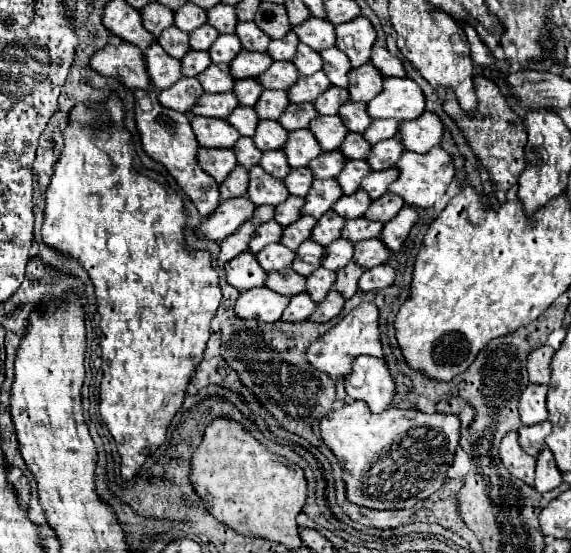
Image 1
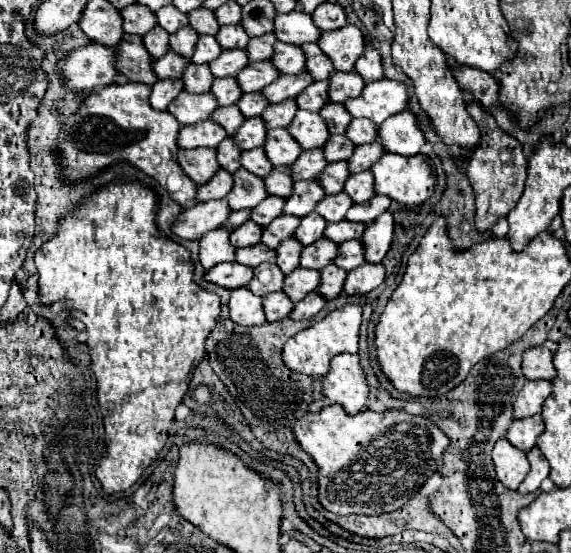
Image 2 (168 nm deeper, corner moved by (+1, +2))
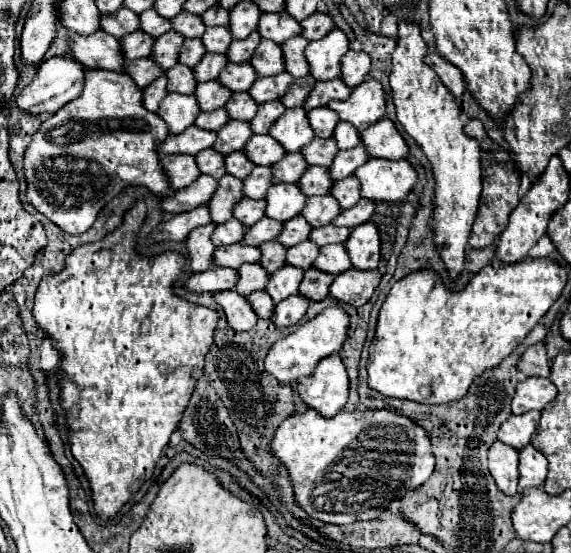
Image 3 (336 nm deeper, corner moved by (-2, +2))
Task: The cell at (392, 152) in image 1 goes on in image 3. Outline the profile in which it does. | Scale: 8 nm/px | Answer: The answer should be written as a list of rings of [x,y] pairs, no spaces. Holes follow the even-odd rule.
[[[357,146],[357,148],[349,148],[349,150],[341,150],[333,164],[331,164],[331,176],[333,180],[341,180],[341,178],[347,178],[351,176],[359,166],[363,166],[365,162],[369,160],[369,154],[365,152],[365,146]]]

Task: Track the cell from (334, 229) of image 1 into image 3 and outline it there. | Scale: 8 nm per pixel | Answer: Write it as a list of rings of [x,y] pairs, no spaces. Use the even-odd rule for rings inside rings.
[[[295,216],[293,220],[285,222],[285,228],[283,228],[283,232],[279,234],[277,240],[283,246],[293,246],[297,242],[309,240],[309,230],[313,230],[313,228],[309,228],[309,222],[303,216]]]

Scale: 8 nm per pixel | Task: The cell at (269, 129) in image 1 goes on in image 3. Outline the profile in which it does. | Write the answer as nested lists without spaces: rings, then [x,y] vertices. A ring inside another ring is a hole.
[[[231,120],[227,122],[221,132],[217,132],[217,144],[213,144],[215,150],[219,150],[221,154],[231,154],[235,150],[243,150],[245,144],[249,142],[249,136],[253,134],[251,124],[249,122],[239,122],[239,120]]]

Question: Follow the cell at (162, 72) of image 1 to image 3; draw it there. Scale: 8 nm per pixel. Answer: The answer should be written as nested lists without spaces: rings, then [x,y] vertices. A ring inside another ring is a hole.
[[[95,32],[91,36],[71,34],[71,56],[85,64],[85,68],[103,68],[125,74],[125,54],[115,36],[107,32]]]

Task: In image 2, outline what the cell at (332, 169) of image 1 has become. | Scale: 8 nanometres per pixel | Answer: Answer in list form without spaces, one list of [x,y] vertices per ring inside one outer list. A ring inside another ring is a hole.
[[[320,148],[304,150],[298,156],[298,160],[290,166],[292,180],[314,180],[314,178],[318,178],[318,172],[322,172],[322,168],[326,168],[322,150]]]

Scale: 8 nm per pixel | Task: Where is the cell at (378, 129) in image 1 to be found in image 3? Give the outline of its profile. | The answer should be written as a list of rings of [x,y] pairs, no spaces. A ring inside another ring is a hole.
[[[339,122],[337,128],[335,128],[335,136],[337,140],[337,146],[341,150],[349,150],[349,148],[355,148],[361,144],[361,134],[357,128],[353,128],[353,124],[345,124],[345,122]]]

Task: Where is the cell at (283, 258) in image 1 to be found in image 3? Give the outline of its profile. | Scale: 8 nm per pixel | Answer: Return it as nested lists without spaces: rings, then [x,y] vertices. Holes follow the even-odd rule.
[[[231,244],[231,246],[219,246],[215,252],[215,264],[217,266],[229,266],[229,268],[239,268],[241,264],[247,262],[259,262],[261,260],[261,250],[255,246],[247,244]]]

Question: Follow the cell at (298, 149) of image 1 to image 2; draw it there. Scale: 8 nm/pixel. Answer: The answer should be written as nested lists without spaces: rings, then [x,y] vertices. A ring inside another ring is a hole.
[[[274,128],[266,132],[264,152],[274,166],[290,166],[302,152],[302,148],[298,146],[296,140],[292,140],[286,128]]]

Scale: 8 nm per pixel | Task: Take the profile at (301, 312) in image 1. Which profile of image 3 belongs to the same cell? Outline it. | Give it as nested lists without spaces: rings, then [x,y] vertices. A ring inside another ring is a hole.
[[[265,290],[253,292],[247,300],[253,304],[253,310],[255,310],[255,314],[259,318],[273,318],[273,314],[275,314],[275,302],[273,302],[273,298]]]

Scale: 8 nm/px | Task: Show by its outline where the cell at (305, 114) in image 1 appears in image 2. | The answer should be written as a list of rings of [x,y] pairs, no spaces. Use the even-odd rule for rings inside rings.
[[[286,100],[286,102],[270,104],[262,112],[262,118],[268,128],[286,128],[286,124],[294,118],[296,110],[298,110],[298,106],[294,104],[294,100]]]

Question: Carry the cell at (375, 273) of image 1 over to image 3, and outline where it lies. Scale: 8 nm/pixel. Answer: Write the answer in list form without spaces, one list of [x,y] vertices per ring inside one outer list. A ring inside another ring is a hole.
[[[351,268],[349,272],[341,272],[335,278],[331,284],[331,296],[353,306],[363,306],[373,296],[379,280],[381,274],[377,270]]]

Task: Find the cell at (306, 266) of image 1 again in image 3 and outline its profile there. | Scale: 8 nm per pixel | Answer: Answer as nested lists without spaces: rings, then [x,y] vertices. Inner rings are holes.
[[[271,240],[271,242],[267,242],[267,244],[261,244],[259,250],[261,250],[261,254],[263,254],[261,266],[263,266],[267,272],[273,274],[273,272],[277,272],[277,270],[281,270],[281,268],[285,266],[285,252],[287,252],[287,248],[285,248],[281,242]]]

